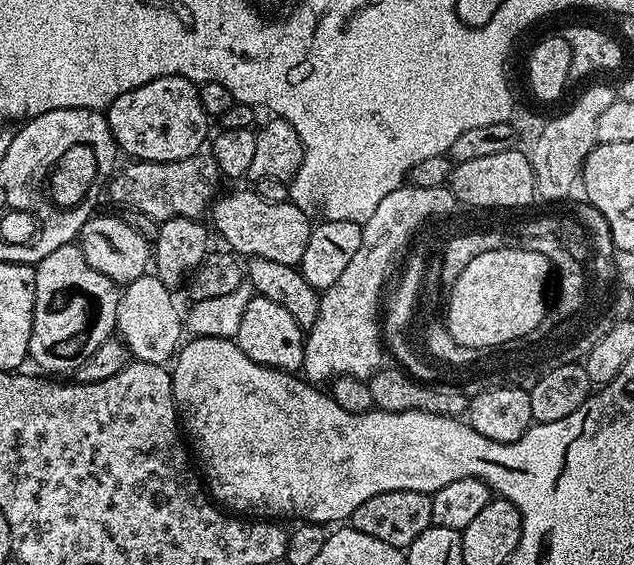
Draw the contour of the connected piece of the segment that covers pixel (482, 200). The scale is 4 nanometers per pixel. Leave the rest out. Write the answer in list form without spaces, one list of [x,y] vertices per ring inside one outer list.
[[[514,146],[504,153],[455,163],[450,170],[448,187],[459,205],[471,204],[474,208],[514,210],[512,208],[522,208],[536,200],[534,170],[529,155],[525,151],[517,152]]]

